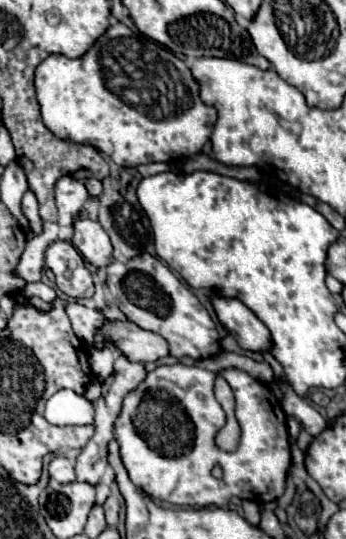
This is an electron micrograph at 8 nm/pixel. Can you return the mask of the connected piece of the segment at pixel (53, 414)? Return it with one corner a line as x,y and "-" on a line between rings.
59,390
45,402
45,420
55,426
85,426
95,422
95,408
85,394
77,394
73,390

